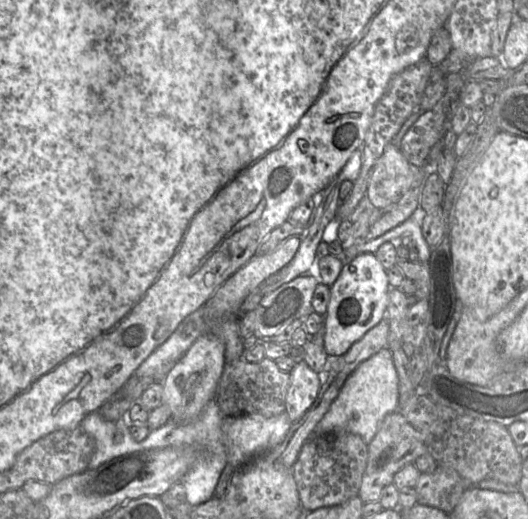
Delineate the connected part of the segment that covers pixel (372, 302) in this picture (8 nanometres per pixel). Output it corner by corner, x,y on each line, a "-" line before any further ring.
362,253
345,264
330,286
330,301
325,315
323,347
330,356
345,354
351,345
386,318
390,285
387,270
375,257
375,253

